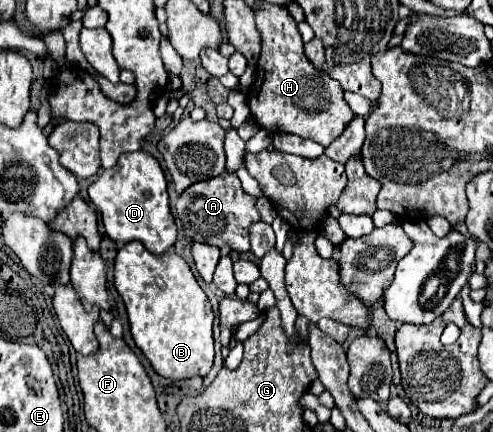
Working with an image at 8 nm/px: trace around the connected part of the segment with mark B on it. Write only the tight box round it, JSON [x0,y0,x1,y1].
[114,241,214,379]

